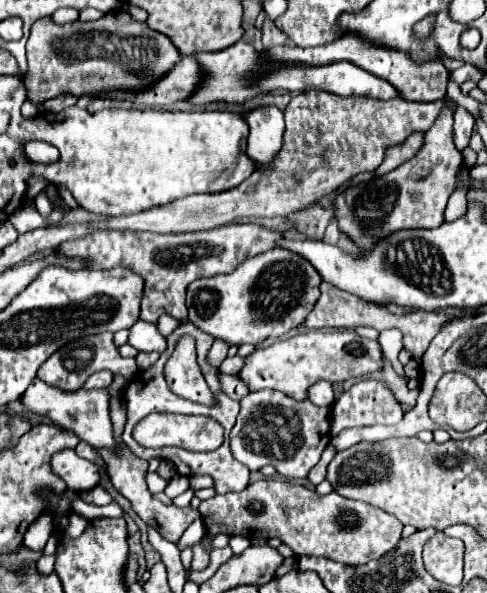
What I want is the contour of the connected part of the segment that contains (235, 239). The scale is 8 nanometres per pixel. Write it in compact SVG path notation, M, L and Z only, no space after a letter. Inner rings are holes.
M231 223L197 233L147 233L147 231L91 231L85 237L61 243L59 251L65 255L79 255L91 259L89 269L127 267L145 279L145 293L141 301L141 319L155 323L163 313L183 321L187 317L185 291L187 285L199 277L213 277L217 273L231 273L243 259L265 253L281 241L281 233L259 227L255 223Z

